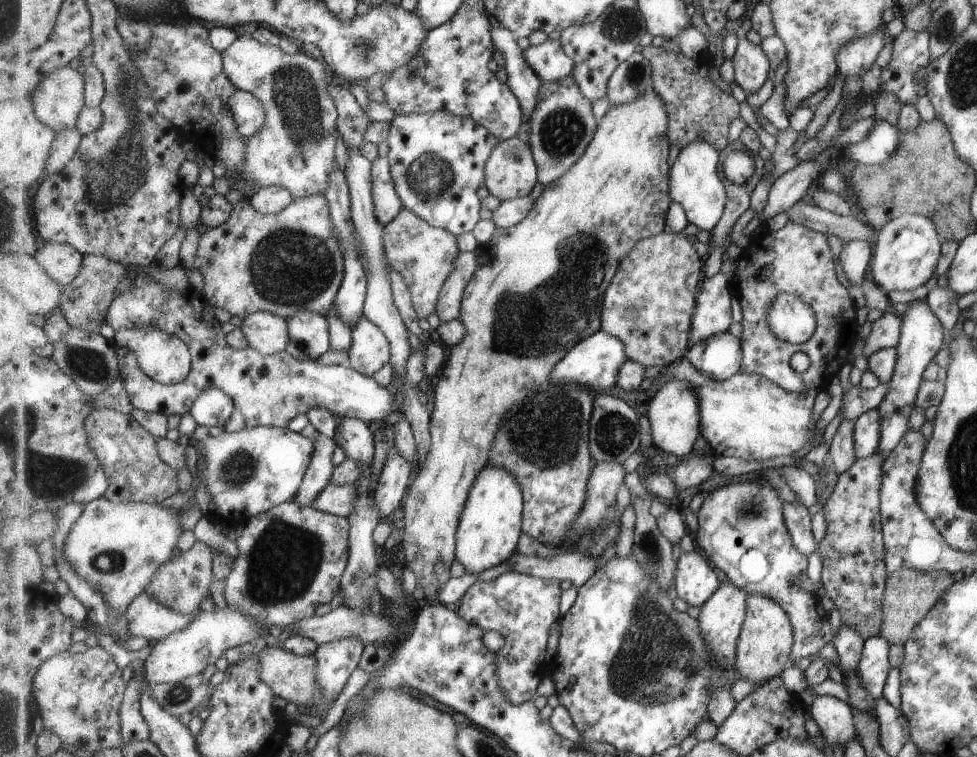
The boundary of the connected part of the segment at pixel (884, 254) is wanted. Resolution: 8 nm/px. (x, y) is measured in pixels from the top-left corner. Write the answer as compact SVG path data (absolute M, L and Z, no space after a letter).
M899 215L877 231L869 263L871 280L887 294L891 290L911 290L929 280L939 258L939 240L930 219L921 215Z

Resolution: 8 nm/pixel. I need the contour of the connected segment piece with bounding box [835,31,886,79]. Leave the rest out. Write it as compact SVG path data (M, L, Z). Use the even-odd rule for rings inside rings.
M881 31L851 39L836 52L836 71L841 72L844 79L849 75L863 76L874 63L877 52L885 41Z

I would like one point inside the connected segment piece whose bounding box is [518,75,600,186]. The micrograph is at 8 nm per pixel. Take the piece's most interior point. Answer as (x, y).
(562, 126)

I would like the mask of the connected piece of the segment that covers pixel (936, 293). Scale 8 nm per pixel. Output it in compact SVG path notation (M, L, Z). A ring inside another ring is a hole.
M937 288L929 290L926 294L926 303L931 313L939 320L945 331L950 331L959 316L956 300L959 298L949 288Z

